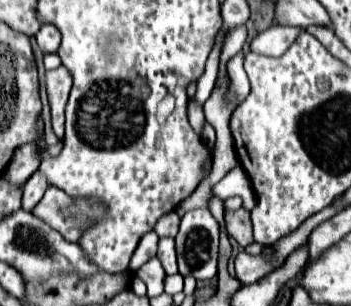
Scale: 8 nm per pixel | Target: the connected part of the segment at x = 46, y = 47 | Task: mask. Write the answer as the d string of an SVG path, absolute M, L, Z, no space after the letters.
M41 25L41 31L37 31L35 39L41 51L55 51L59 49L59 43L61 43L61 35L57 31L57 27L53 25Z

